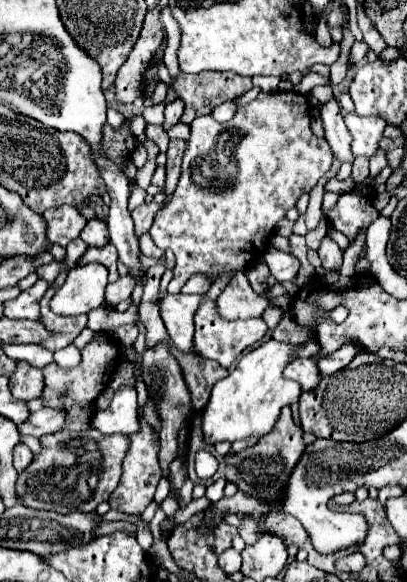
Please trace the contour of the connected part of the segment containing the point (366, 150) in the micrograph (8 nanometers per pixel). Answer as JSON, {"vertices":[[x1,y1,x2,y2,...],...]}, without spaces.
{"vertices":[[346,114,344,122,354,136,352,140,352,154,372,158,380,150,380,142,384,138,386,122,376,116,358,116,358,114]]}

